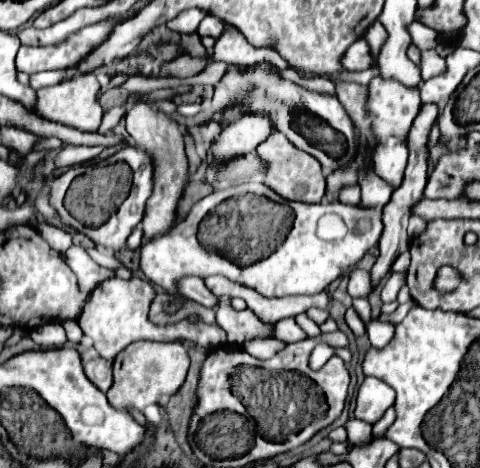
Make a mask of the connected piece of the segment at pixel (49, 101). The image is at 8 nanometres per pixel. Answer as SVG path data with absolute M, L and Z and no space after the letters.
M82 74L82 76L76 76L72 80L60 82L56 86L38 90L38 104L34 110L40 112L40 116L48 116L48 120L68 124L76 130L96 132L100 122L102 122L102 106L96 100L98 90L100 90L100 84L98 84L96 76L94 74Z

